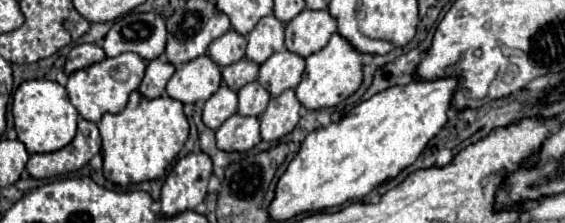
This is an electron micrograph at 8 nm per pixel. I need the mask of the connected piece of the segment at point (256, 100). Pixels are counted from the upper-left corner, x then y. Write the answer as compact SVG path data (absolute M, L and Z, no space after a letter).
M252 81L252 83L244 85L242 91L238 93L238 115L260 117L266 109L268 101L270 101L268 91L264 91L264 87L260 87L258 81Z

